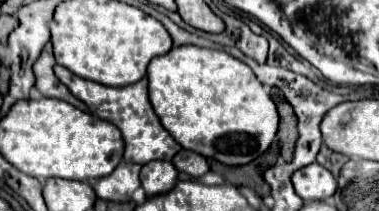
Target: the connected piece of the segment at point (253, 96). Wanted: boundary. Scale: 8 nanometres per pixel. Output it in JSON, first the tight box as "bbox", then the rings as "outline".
{"bbox":[147,45,279,165],"outline":[[[195,45],[173,47],[165,55],[151,59],[147,67],[147,79],[149,79],[149,101],[161,125],[183,149],[195,151],[207,159],[215,159],[225,165],[245,165],[257,159],[261,153],[265,153],[275,139],[279,123],[275,103],[271,101],[261,81],[253,75],[253,71],[225,51],[203,49]]]}

